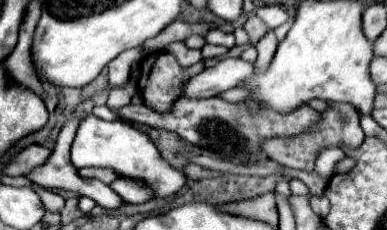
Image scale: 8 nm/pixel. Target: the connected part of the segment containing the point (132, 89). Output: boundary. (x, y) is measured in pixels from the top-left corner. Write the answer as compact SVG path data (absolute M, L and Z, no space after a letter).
M130 79L124 87L110 87L108 89L108 107L112 111L118 111L120 107L130 103L134 93L136 93L136 79Z

